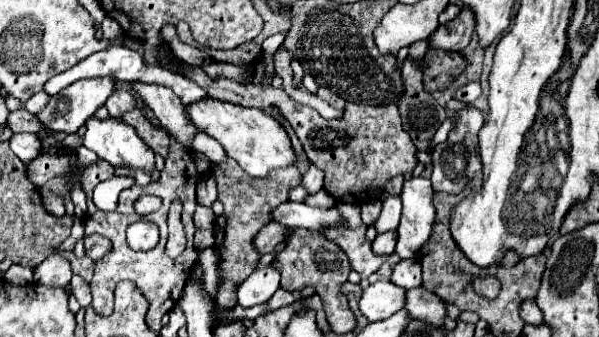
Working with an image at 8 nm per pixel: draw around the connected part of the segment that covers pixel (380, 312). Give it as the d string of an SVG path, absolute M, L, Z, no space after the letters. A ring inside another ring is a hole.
M375 281L359 299L359 311L369 321L381 321L391 317L395 311L405 307L405 289L393 285L391 281Z

